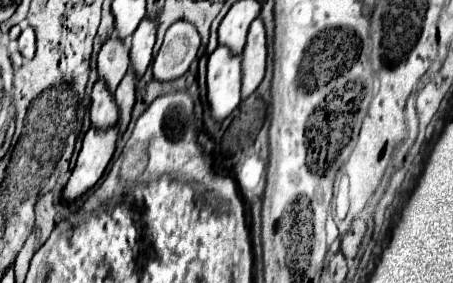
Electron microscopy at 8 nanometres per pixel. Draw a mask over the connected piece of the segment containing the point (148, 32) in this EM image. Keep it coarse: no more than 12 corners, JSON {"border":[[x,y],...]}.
{"border":[[150,19],[132,35],[130,69],[136,79],[152,61],[156,23]]}

